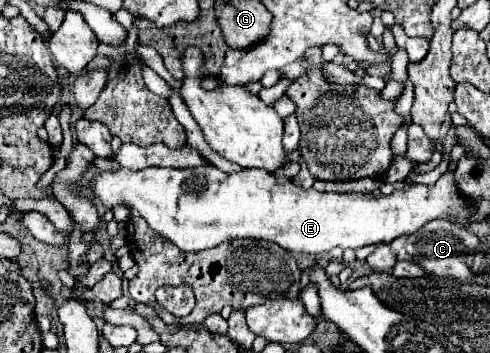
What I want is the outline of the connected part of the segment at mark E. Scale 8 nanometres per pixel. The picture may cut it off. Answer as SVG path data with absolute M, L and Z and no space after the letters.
M147 167L141 171L117 169L117 171L101 171L93 177L91 197L105 205L107 209L127 207L139 211L139 215L147 221L147 225L175 243L181 251L205 251L221 245L223 241L233 239L257 239L271 241L289 253L327 253L333 247L341 249L359 249L371 243L391 243L395 237L411 235L419 227L423 227L431 219L447 219L469 225L469 217L473 213L473 205L461 199L453 173L445 173L439 177L435 185L411 185L401 191L393 191L391 195L363 195L363 193L321 193L317 189L301 189L287 177L273 177L261 169L245 169L241 173L223 173L217 167L195 167L195 169L163 169L163 167Z

